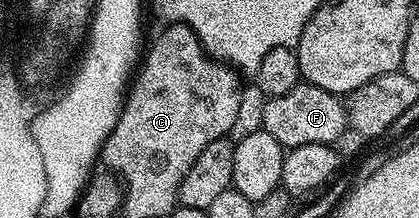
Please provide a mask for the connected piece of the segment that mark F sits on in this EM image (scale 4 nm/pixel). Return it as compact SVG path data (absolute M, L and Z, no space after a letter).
M302 82L287 94L266 99L262 124L262 129L286 149L311 144L335 144L347 130L348 113L336 93Z

